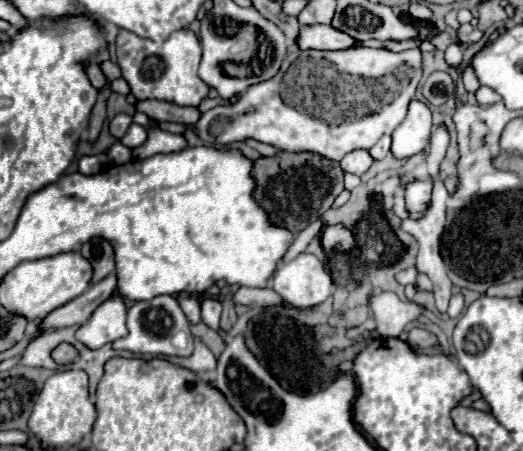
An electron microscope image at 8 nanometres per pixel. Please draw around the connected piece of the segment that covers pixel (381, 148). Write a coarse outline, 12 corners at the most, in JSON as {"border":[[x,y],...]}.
{"border":[[390,135],[370,149],[372,159],[384,159],[390,153]]}

